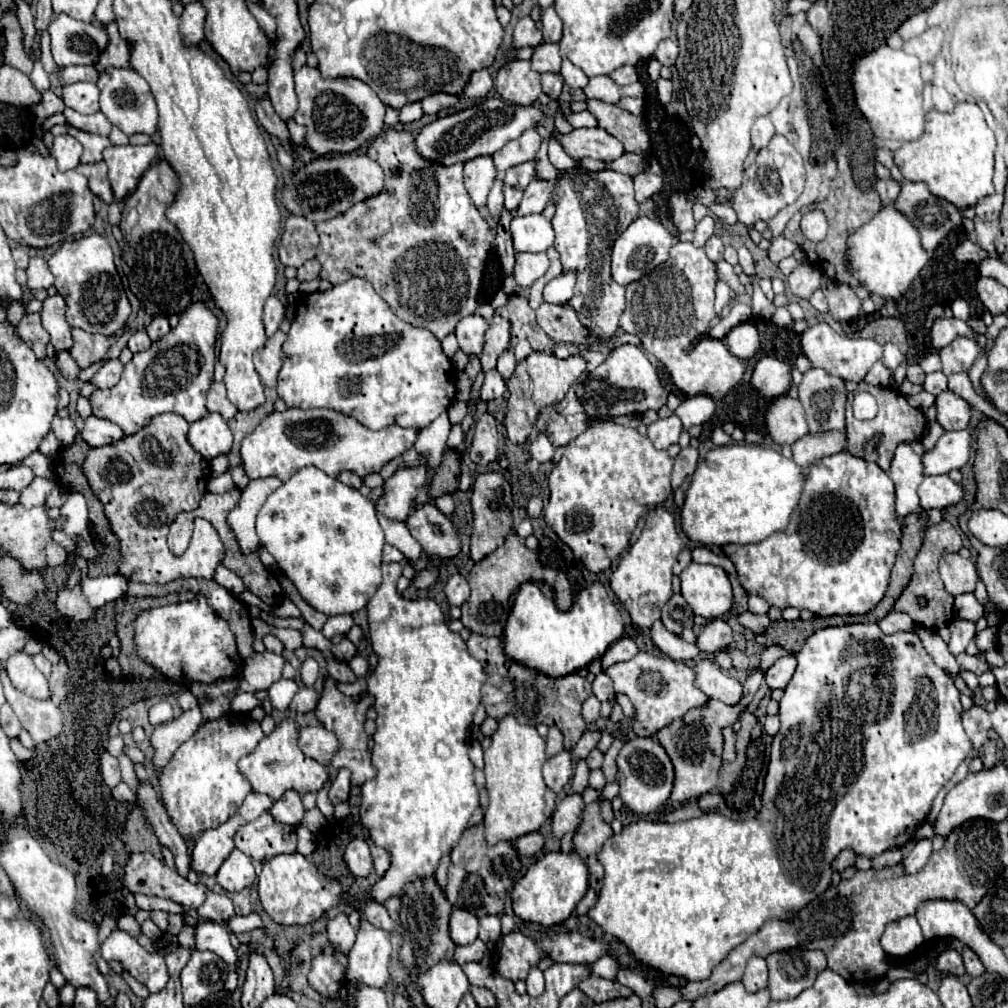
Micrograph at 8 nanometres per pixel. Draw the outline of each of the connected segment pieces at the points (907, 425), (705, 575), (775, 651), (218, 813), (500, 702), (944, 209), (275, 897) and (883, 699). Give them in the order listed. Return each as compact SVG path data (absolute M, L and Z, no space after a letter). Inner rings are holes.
M864 381L858 385L856 391L850 393L848 403L846 403L846 435L848 435L848 451L856 457L862 457L866 461L874 461L878 463L884 471L890 469L890 461L894 457L894 449L898 443L902 441L918 441L924 433L926 427L926 417L922 411L914 409L912 405L908 405L906 397L902 397L896 389L890 387L874 387L874 385L866 385ZM860 391L868 391L876 397L878 401L878 415L874 419L868 421L858 421L852 415L852 397L854 393Z
M690 563L682 573L682 597L696 615L706 619L724 617L734 603L730 579L722 567Z
M778 645L764 649L758 669L752 675L748 675L748 679L744 681L742 697L738 703L726 705L718 699L708 699L708 703L704 703L704 707L694 707L692 711L688 711L684 715L684 719L674 719L672 723L668 723L668 727L662 727L660 731L656 731L654 737L660 741L660 745L664 747L664 751L668 753L668 757L672 759L672 765L674 765L674 785L672 785L672 795L670 795L672 801L684 803L684 801L692 801L692 799L698 799L700 795L714 791L714 787L718 783L718 771L722 765L722 749L724 749L722 729L732 727L738 713L756 695L760 683L764 681L764 673L768 671L768 667L784 653L786 651Z
M230 713L230 717L206 721L176 749L162 771L160 789L166 813L182 835L198 837L202 831L230 819L240 809L240 803L250 793L250 783L240 775L238 761L250 755L262 737L260 723L248 713Z
M472 633L466 643L470 655L478 659L486 671L486 683L482 685L482 705L486 707L486 713L496 721L506 715L514 715L520 723L530 723L532 713L532 719L536 723L556 725L564 733L564 747L570 751L586 731L586 723L580 715L580 709L586 697L592 695L592 685L578 673L554 679L536 669L516 663L514 659L506 657L500 637L484 637Z
M906 181L894 207L912 219L914 227L920 231L922 247L938 245L954 227L962 225L960 211L952 203L934 197L926 183Z
M300 853L276 855L266 861L258 877L258 895L262 909L280 925L308 925L318 921L326 911L336 907L342 899L342 887L338 881L324 877L318 869L306 861Z
M852 623L842 627L826 627L816 631L808 637L808 641L802 645L802 649L796 653L798 667L794 671L794 677L784 689L784 697L780 699L780 721L782 727L772 741L770 751L770 763L768 773L764 779L764 793L762 793L762 809L752 817L744 821L732 821L722 813L704 813L700 817L678 821L678 823L652 823L652 821L636 821L624 827L620 835L612 835L604 849L598 853L600 863L606 869L604 885L600 891L600 897L596 905L590 909L588 917L594 919L606 933L614 935L622 943L626 943L628 949L640 959L642 963L664 971L668 975L680 975L688 977L688 981L702 981L708 979L712 969L726 959L726 955L744 943L748 935L756 933L768 919L780 917L790 919L806 907L812 899L822 895L826 887L830 885L830 867L834 857L842 849L856 849L860 855L866 857L878 857L880 853L906 845L920 823L924 823L930 805L938 791L952 779L958 765L968 757L972 745L970 739L964 733L962 727L962 705L960 705L960 691L954 685L954 679L940 669L928 651L924 649L922 641L914 631L910 633L894 633L884 635L876 623Z

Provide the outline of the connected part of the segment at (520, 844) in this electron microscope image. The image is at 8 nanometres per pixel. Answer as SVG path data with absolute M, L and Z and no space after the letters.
M528 833L528 835L522 835L514 847L518 849L520 855L536 855L538 851L542 851L544 847L544 835L542 833Z

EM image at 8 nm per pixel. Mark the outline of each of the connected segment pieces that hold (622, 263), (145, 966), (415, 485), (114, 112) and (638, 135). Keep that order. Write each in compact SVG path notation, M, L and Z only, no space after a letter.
M646 215L636 217L630 227L614 241L612 247L612 277L618 285L628 285L636 279L640 279L646 271L652 271L660 263L664 263L670 255L670 247L676 243L672 233L656 219L650 219Z
M114 929L100 945L100 955L106 961L122 961L124 969L128 969L140 983L144 983L148 991L162 991L168 983L168 967L164 963L164 955L148 953L126 931Z
M418 455L418 459L418 467L400 467L390 479L384 481L384 493L376 501L376 509L391 520L406 520L418 491L428 479L428 461L424 455Z
M114 67L106 69L100 73L98 87L102 91L100 93L100 109L118 129L122 129L126 135L134 135L134 133L152 135L156 131L158 107L156 107L156 101L152 97L148 83L136 71L114 69Z
M586 99L586 109L596 117L598 127L614 135L624 145L626 151L644 155L650 149L650 139L642 117L636 117L600 99Z

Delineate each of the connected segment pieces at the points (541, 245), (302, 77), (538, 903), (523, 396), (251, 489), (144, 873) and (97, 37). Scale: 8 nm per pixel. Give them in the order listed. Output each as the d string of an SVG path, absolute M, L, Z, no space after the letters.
M542 215L514 217L510 223L514 251L518 253L538 253L546 251L554 243L554 231L550 221Z
M304 65L294 73L298 111L294 121L308 127L308 147L318 153L350 153L366 147L384 129L384 103L360 79L324 79L318 69Z
M576 851L570 853L546 853L542 859L530 865L526 875L512 889L512 907L514 913L532 923L540 923L544 927L566 921L576 909L578 901L588 891L588 867Z
M532 353L526 357L524 367L518 363L516 369L524 369L526 375L520 375L522 379L510 379L508 389L510 389L510 399L508 399L508 411L506 411L506 435L512 443L520 445L528 441L528 435L540 415L540 411L548 405L556 405L564 399L568 389L576 383L580 373L586 369L586 361L582 357L570 357L570 359L558 359L548 353Z
M278 477L250 481L248 487L242 491L238 507L228 515L228 523L236 533L242 553L250 553L260 547L260 539L254 531L254 521L256 521L258 511L264 505L264 501L268 499L268 495L272 491L276 491L280 485L282 485L282 481Z
M134 853L130 855L126 867L124 867L124 885L132 893L144 893L144 895L156 895L164 899L172 899L186 909L198 909L208 893L208 887L204 883L190 883L188 879L180 877L176 871L166 867L160 859L156 859L152 853Z
M64 13L52 19L48 33L52 39L52 57L60 67L94 65L108 45L108 35L100 25L78 21Z

